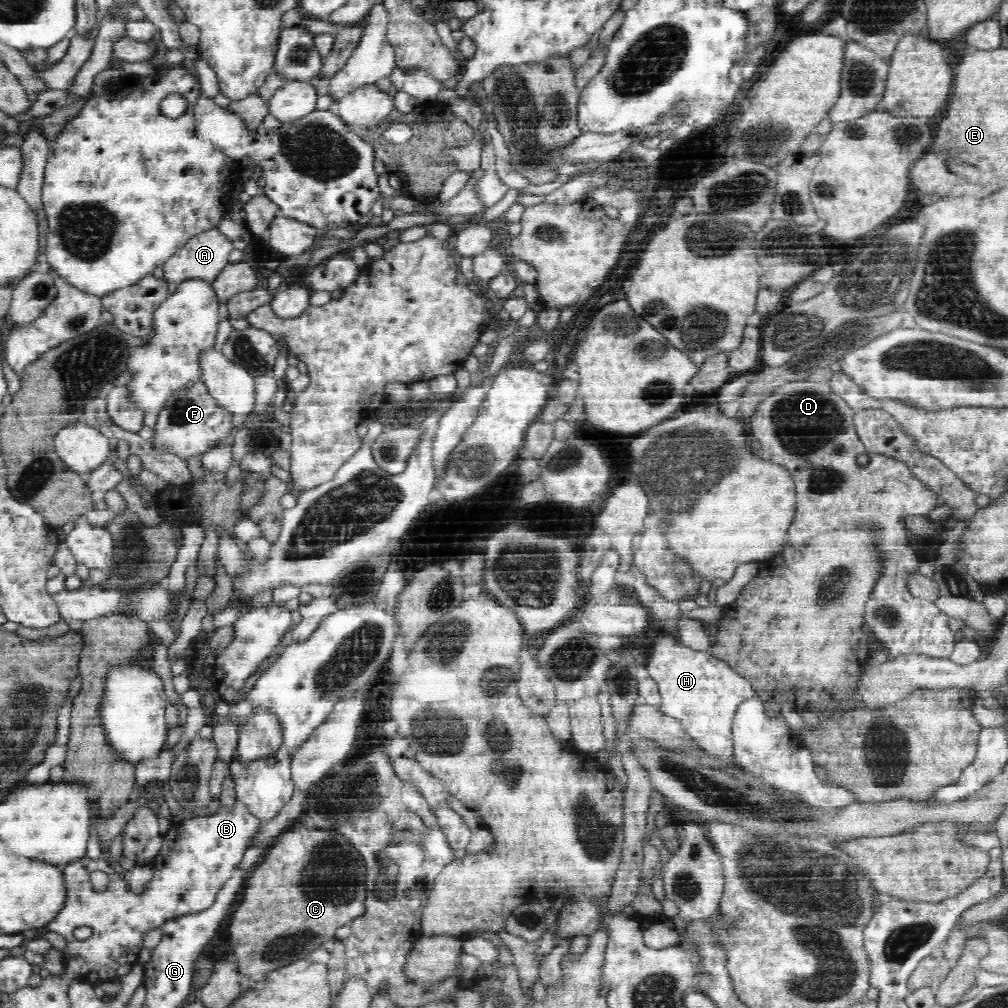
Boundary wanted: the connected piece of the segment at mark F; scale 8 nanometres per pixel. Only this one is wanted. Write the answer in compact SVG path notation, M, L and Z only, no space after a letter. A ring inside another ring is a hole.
M200 378L194 379L188 385L172 391L164 400L156 425L155 448L162 452L171 451L183 459L199 455L228 432L232 418L234 415L218 404L205 383Z

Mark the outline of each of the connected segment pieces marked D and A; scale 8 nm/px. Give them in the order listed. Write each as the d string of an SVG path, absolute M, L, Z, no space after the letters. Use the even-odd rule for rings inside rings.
M800 380L800 382L786 382L782 384L780 388L776 388L776 392L772 392L768 398L762 400L762 404L758 406L758 410L750 416L750 426L752 426L752 434L758 442L762 442L764 446L764 452L760 452L764 458L770 458L774 462L780 462L784 466L788 466L788 470L792 470L794 474L794 482L796 482L796 490L798 490L798 510L796 510L796 518L792 522L792 526L789 528L788 538L791 546L802 546L804 542L808 542L812 538L812 534L818 534L822 530L828 530L848 522L849 524L856 524L856 522L877 522L881 526L883 533L879 536L879 542L881 542L881 548L885 550L885 567L883 570L883 575L881 579L875 584L875 589L869 596L869 599L865 602L864 612L862 614L864 622L868 624L870 630L875 633L877 639L879 639L882 644L884 644L889 649L889 658L894 658L896 654L902 654L902 652L921 652L922 654L931 654L932 656L942 656L948 659L948 654L952 652L954 644L956 642L955 631L949 626L949 616L944 614L940 608L935 607L933 601L928 601L926 599L916 598L911 592L909 587L909 580L918 573L918 563L920 559L912 555L912 551L906 547L906 534L907 528L904 524L904 516L906 514L916 514L916 515L928 515L936 506L938 506L938 501L940 495L934 489L928 487L923 480L920 480L913 470L910 470L907 462L900 460L898 458L892 458L891 455L882 454L881 452L872 452L868 450L868 447L860 440L859 434L857 433L856 427L852 424L856 410L852 408L849 404L846 404L840 396L836 396L830 388L828 382L810 382L810 380Z
M218 225L212 226L212 228L206 228L206 230L198 232L198 234L194 234L192 238L188 238L188 240L184 242L184 246L176 250L176 252L162 264L164 272L163 278L166 279L167 282L178 284L182 282L184 278L197 276L212 283L214 278L218 276L218 272L229 264L228 256L230 256L232 250L234 250L232 240L219 229Z

